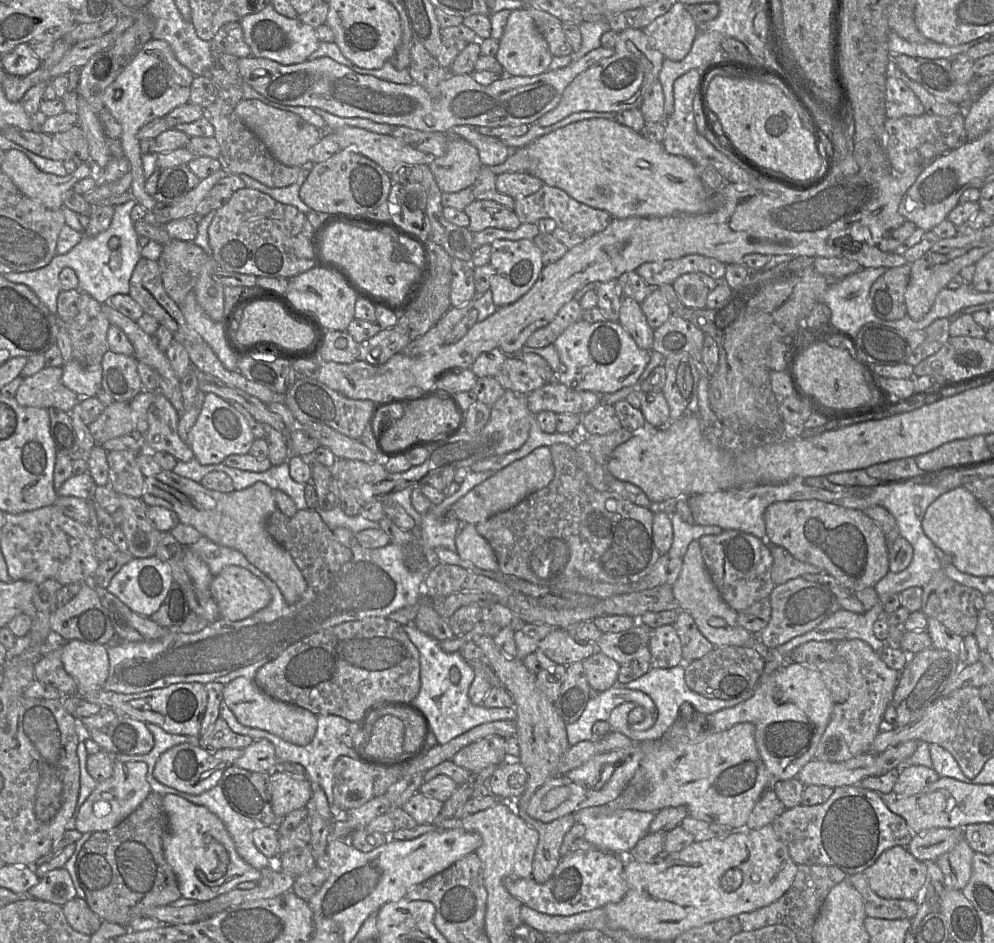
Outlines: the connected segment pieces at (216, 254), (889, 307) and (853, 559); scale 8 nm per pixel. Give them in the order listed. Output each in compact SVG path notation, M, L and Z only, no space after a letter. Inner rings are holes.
M244 187L216 210L208 228L210 255L223 270L256 277L292 278L313 268L309 243L312 228L306 215L294 206Z
M911 265L888 269L871 286L870 306L874 315L884 321L896 321L907 315L905 291L910 280Z
M820 500L782 501L767 507L764 522L770 543L785 548L801 562L819 567L853 592L874 587L889 572L885 535L861 510Z

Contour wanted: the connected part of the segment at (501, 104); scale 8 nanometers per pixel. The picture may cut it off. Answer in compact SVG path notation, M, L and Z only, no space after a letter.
M614 48L591 50L567 66L535 76L503 75L489 85L477 83L472 75L452 74L440 84L440 96L432 98L419 84L396 84L359 74L328 57L282 65L252 55L238 59L243 81L264 97L286 105L318 108L342 118L366 118L391 126L405 126L423 132L448 133L455 126L497 128L536 123L559 103L568 84L580 73L611 57Z

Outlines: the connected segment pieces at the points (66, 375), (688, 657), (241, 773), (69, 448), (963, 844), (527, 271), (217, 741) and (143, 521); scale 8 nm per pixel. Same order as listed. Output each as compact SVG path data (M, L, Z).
M75 360L62 366L62 383L79 397L95 397L101 388L102 368L85 366Z
M679 611L672 626L681 642L683 662L690 663L713 650L713 644L701 634L691 614Z
M231 765L219 782L237 813L261 821L265 826L276 827L281 820L272 810L269 772L251 772Z
M48 408L48 414L50 417L50 434L56 451L68 456L79 452L78 439L71 423L70 414L57 408Z
M962 832L959 842L951 850L938 857L936 863L943 873L947 887L961 891L966 886L971 876L974 853Z
M495 240L491 245L489 264L494 270L490 291L496 308L514 303L525 295L537 281L543 267L540 250L532 240Z
M219 717L207 735L197 738L197 745L209 751L224 748L245 749L249 747L253 741L249 736L233 732L227 722Z
M120 495L123 521L119 527L127 540L127 551L134 558L154 556L161 539L161 531L147 517L147 506L141 498Z

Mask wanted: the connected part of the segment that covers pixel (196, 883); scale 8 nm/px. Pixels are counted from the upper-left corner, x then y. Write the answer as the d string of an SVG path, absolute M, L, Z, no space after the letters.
M174 794L164 795L162 801L168 817L168 831L163 841L164 855L176 875L183 898L206 902L236 889L242 882L258 883L260 881L262 872L240 857L225 825L215 814L204 806L193 804Z

